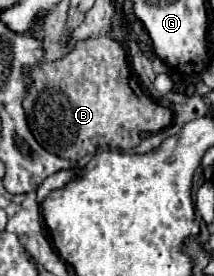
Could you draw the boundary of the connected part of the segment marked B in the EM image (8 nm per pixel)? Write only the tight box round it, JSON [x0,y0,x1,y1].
[24,37,172,163]

